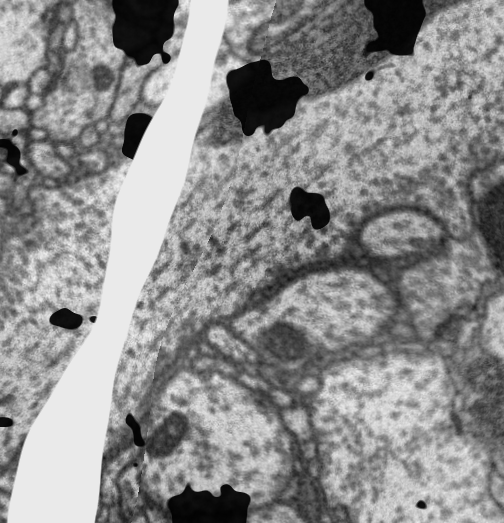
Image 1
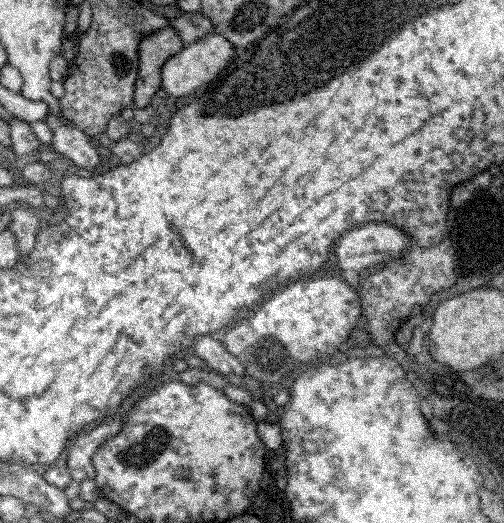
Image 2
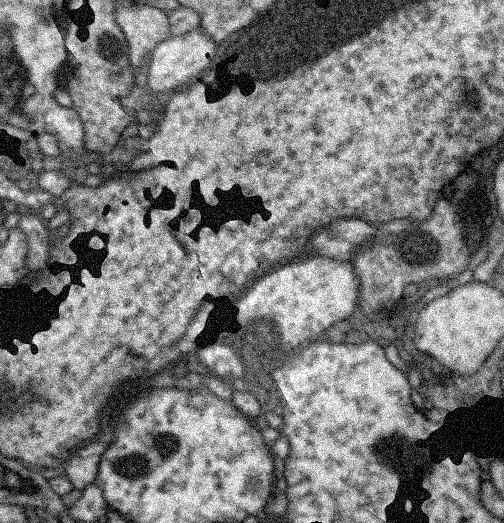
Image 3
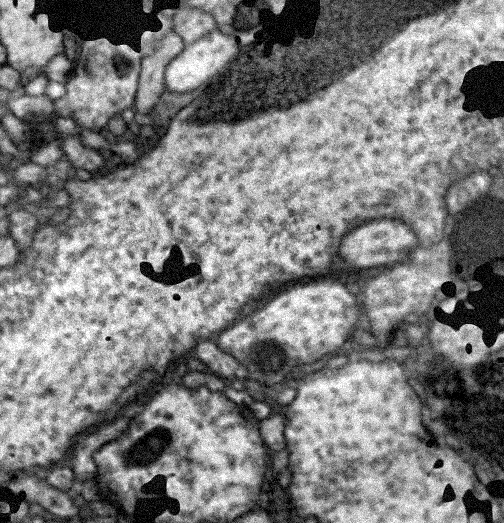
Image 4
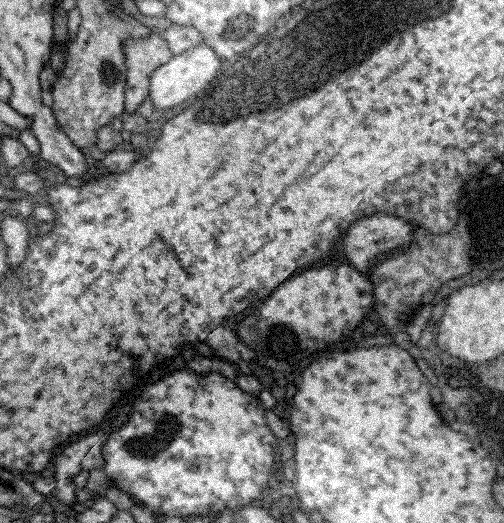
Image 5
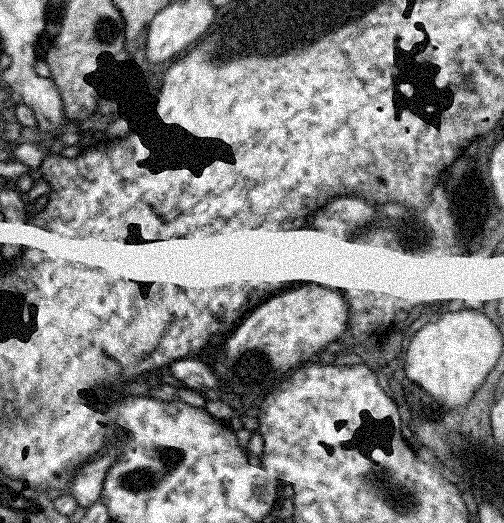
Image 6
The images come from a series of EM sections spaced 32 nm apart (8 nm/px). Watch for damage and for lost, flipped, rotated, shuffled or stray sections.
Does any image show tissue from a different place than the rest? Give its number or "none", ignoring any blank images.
none

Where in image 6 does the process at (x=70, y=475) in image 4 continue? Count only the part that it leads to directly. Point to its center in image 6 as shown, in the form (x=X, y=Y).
(x=66, y=506)

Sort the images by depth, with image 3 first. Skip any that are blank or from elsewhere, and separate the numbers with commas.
3, 6, 5, 2, 1, 4

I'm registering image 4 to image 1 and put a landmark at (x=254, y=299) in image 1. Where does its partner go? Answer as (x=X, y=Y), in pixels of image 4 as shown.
(x=242, y=314)

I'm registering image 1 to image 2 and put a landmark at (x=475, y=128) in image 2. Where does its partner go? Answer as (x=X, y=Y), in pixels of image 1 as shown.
(x=498, y=116)

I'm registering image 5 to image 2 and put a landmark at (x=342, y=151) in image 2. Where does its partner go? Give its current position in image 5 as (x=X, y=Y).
(x=331, y=161)

